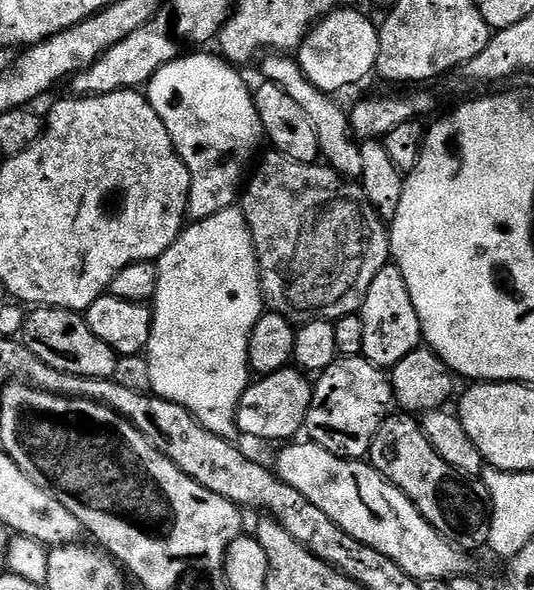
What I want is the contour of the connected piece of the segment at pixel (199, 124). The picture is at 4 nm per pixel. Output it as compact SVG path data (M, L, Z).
M189 52L168 62L147 83L151 108L163 120L177 155L187 164L191 176L188 217L193 222L228 210L238 201L250 169L249 161L258 157L261 142L263 146L263 131L259 112L253 106L251 86L249 90L236 65L216 53L205 53L209 52Z

